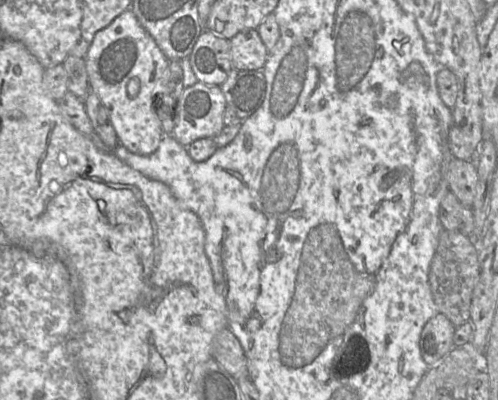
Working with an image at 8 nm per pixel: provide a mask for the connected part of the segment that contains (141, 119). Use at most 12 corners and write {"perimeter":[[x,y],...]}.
{"perimeter":[[130,8],[85,56],[119,145],[155,152],[169,63]]}

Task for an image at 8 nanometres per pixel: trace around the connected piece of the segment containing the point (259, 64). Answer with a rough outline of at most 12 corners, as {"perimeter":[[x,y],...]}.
{"perimeter":[[257,30],[229,42],[233,69],[263,69],[268,49]]}

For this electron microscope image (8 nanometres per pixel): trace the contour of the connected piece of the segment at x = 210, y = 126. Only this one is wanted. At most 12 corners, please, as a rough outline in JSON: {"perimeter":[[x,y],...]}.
{"perimeter":[[219,86],[183,90],[171,133],[182,146],[216,137],[227,103]]}

